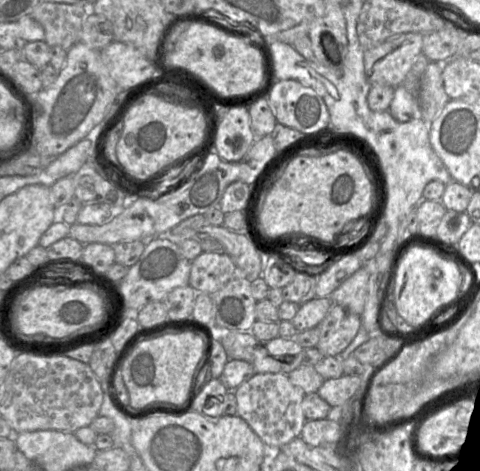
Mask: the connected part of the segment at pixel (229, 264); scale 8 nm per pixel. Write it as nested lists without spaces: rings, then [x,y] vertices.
[[[202,251],[190,262],[189,284],[198,293],[215,293],[233,276],[235,264],[224,251]]]

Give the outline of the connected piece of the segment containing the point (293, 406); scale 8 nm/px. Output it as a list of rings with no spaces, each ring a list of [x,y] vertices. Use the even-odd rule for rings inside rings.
[[[255,373],[241,383],[234,394],[237,401],[237,414],[261,438],[269,450],[279,450],[281,446],[300,437],[307,419],[302,410],[305,393],[294,386],[287,374]]]

